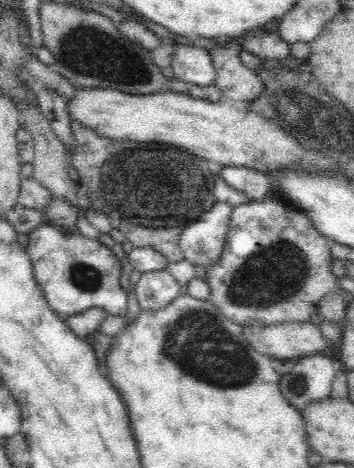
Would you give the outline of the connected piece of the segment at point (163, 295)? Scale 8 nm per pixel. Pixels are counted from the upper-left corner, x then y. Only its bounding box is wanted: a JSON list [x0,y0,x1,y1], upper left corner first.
[134,270,181,311]

